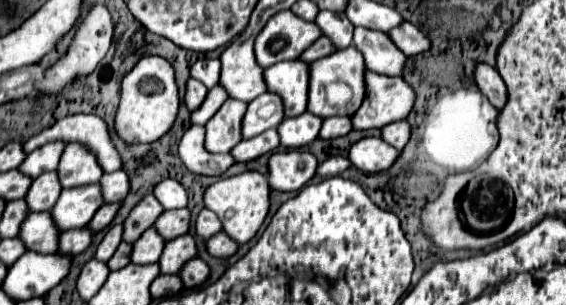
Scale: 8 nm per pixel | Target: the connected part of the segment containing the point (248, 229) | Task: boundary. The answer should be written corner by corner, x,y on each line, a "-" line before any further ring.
244,171
240,175
234,177
226,177
220,179
216,183
212,183
206,191
204,191
204,207
214,211
220,221
222,221
222,231
234,239
236,243
248,243
260,229
260,225
266,219
270,201
268,201
268,183
266,177
262,173
256,171

